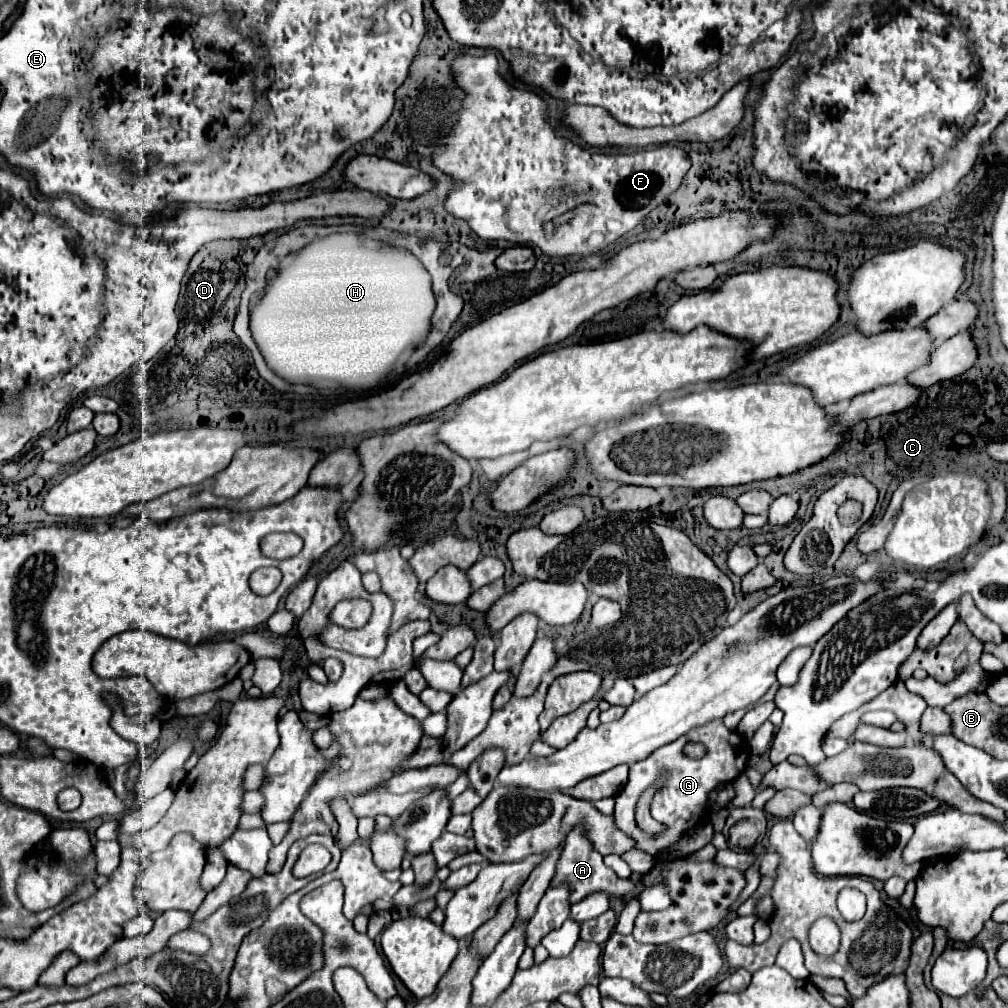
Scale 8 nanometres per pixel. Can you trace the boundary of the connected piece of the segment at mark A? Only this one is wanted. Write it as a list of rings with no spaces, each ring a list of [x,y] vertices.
[[[569,835],[569,839],[565,839],[561,857],[555,867],[555,877],[551,879],[549,887],[557,887],[557,885],[569,887],[571,905],[577,903],[579,899],[587,897],[591,891],[607,891],[609,895],[615,895],[615,897],[631,897],[633,889],[635,889],[635,885],[629,879],[617,877],[615,871],[609,871],[609,867],[603,865],[603,857],[597,851],[593,851],[593,847],[589,847],[589,843],[585,843],[583,835]]]

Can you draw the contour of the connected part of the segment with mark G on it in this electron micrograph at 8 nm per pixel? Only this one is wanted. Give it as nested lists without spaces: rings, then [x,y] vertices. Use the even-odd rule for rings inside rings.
[[[713,721],[707,723],[705,727],[693,729],[689,735],[683,735],[681,739],[653,751],[649,759],[643,759],[641,763],[633,763],[629,767],[629,781],[617,795],[617,805],[615,805],[615,823],[621,831],[625,831],[629,837],[637,841],[637,849],[643,849],[651,855],[659,855],[665,851],[669,845],[673,845],[681,835],[697,823],[703,823],[707,819],[707,797],[709,793],[721,785],[721,783],[731,783],[735,777],[739,777],[747,765],[749,759],[749,745],[745,739],[741,739],[735,731],[729,731],[723,721]],[[687,741],[703,741],[707,745],[707,755],[703,759],[689,759],[683,755],[683,745]],[[657,781],[663,781],[661,787],[657,789],[653,801],[651,801],[651,817],[659,821],[661,825],[667,827],[659,837],[651,837],[645,831],[639,829],[635,821],[635,805],[641,797],[641,793],[649,787],[655,785]]]

